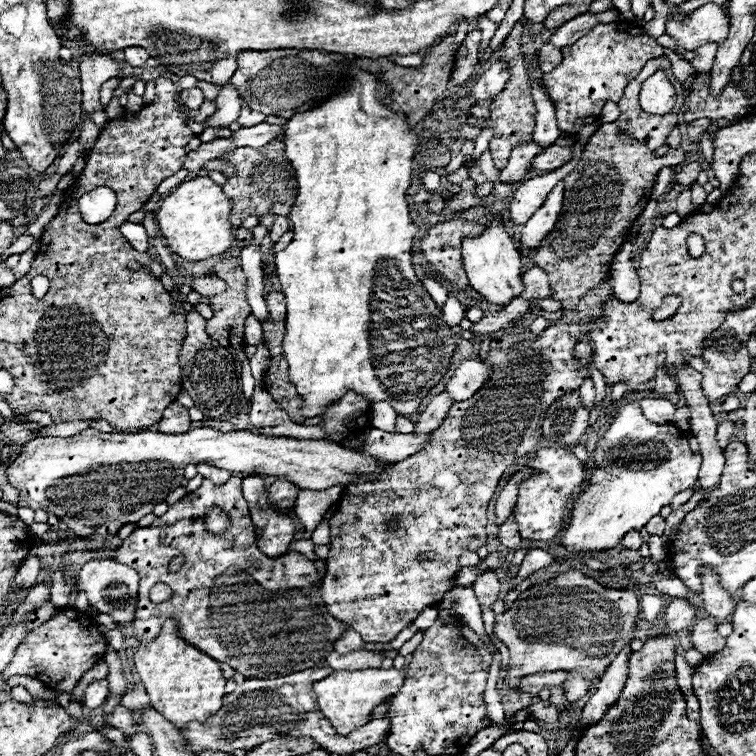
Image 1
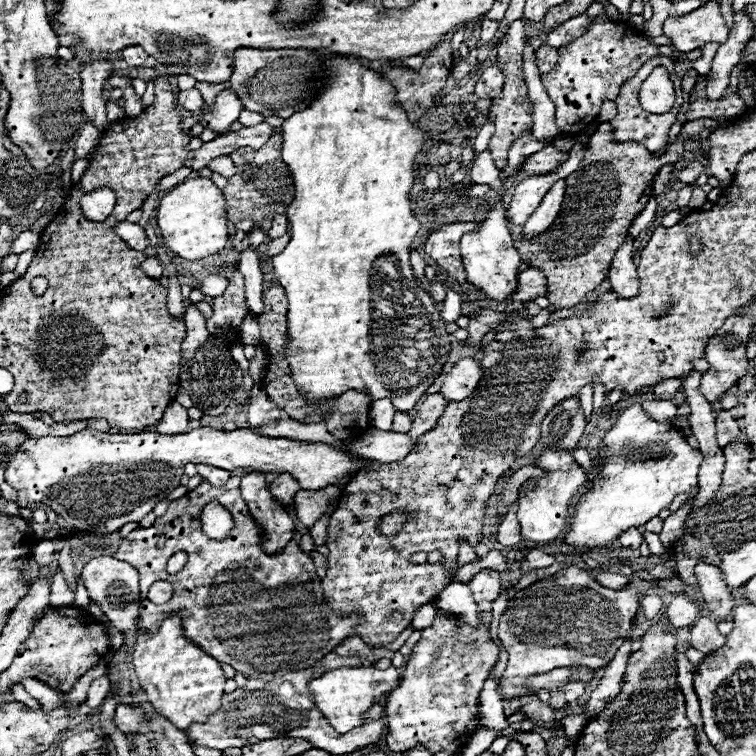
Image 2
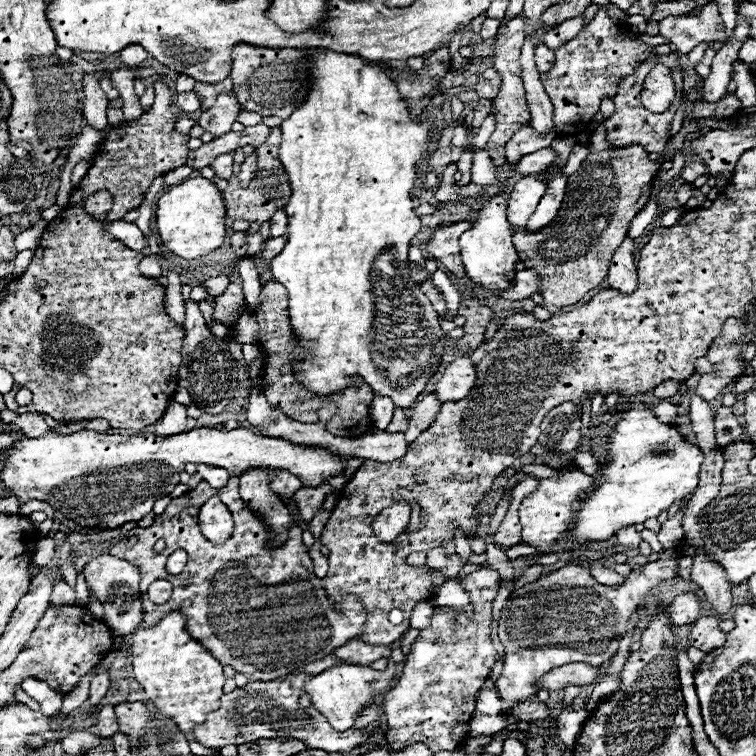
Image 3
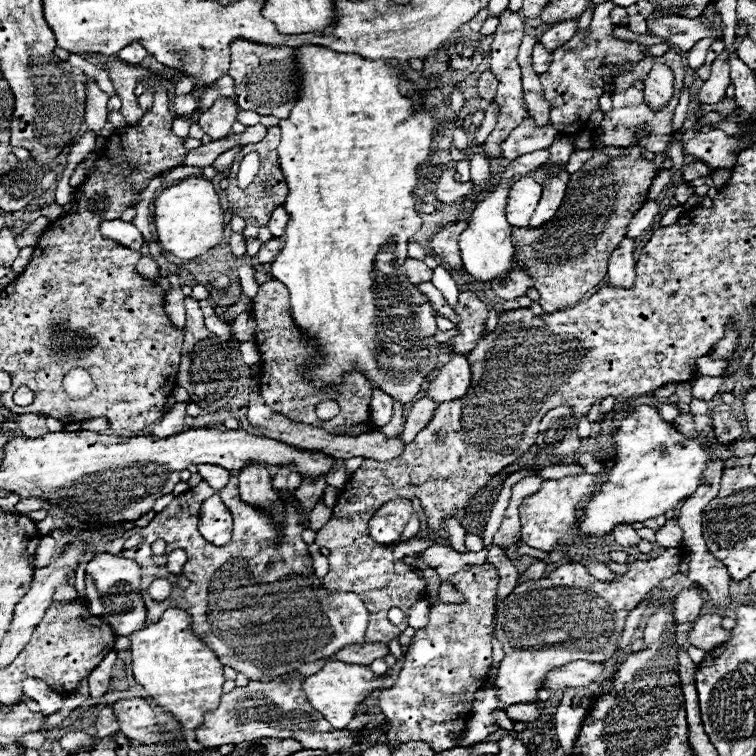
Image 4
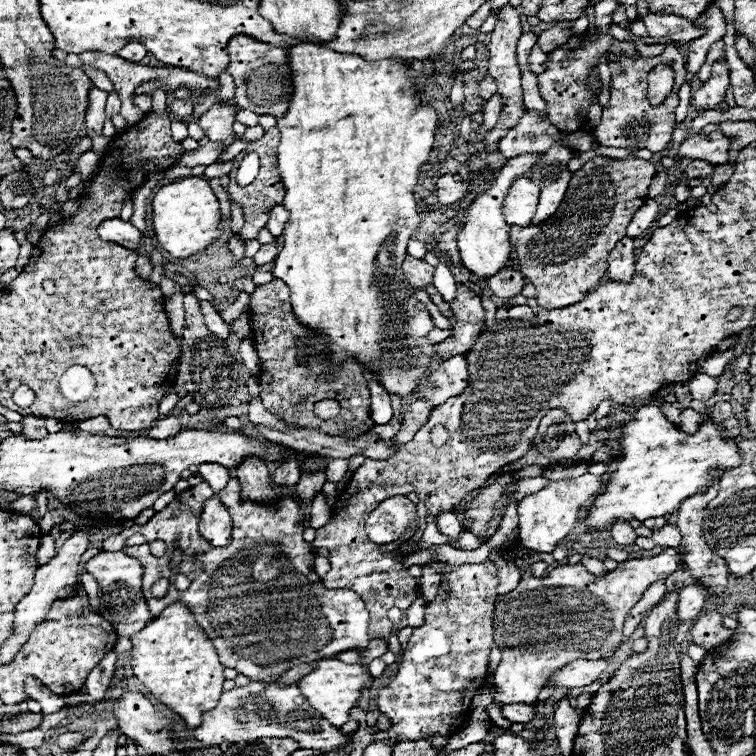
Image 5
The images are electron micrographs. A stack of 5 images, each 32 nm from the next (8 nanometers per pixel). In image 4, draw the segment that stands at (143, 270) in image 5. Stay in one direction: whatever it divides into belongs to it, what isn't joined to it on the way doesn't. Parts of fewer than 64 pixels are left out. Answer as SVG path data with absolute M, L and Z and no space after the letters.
M142 256L140 262L138 262L138 272L144 278L156 278L160 274L160 268L158 268L158 264L156 264L156 260L152 256Z

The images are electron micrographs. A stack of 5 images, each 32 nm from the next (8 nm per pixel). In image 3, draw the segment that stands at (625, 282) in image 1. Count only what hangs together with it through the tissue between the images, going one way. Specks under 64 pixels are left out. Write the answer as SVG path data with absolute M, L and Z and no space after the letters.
M626 238L620 248L614 252L608 272L608 282L614 290L622 294L636 292L638 276L636 276L636 264L634 264L634 242L632 238Z

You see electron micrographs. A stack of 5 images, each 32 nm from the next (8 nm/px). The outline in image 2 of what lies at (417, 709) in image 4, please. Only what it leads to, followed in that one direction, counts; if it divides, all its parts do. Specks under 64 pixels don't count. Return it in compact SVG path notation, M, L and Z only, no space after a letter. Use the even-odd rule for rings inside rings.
M482 570L480 574L474 576L472 582L468 582L468 586L474 592L474 600L480 608L480 616L482 616L484 612L492 610L492 602L500 594L502 582L500 582L500 574L490 572L490 570ZM438 614L434 624L422 630L422 640L406 662L402 684L386 698L388 748L402 754L422 744L430 754L460 752L478 728L480 692L496 658L498 648L490 640L486 626L476 630L460 616Z

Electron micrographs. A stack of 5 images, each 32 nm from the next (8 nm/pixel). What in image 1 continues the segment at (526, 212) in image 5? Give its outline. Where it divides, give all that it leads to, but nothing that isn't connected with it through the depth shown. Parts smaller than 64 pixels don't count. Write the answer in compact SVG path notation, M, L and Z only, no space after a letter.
M556 170L544 176L536 176L530 180L524 180L518 184L514 192L514 200L510 202L510 216L516 224L526 224L528 216L532 216L538 208L544 206L548 194L552 188L562 180L562 176L556 176Z

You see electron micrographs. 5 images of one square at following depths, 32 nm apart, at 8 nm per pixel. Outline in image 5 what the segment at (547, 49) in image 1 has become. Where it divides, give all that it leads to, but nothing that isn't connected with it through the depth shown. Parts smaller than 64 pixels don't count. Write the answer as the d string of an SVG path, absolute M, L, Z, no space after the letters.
M534 46L530 52L530 70L540 74L540 72L544 72L546 62L548 62L548 52L544 52L540 46Z

